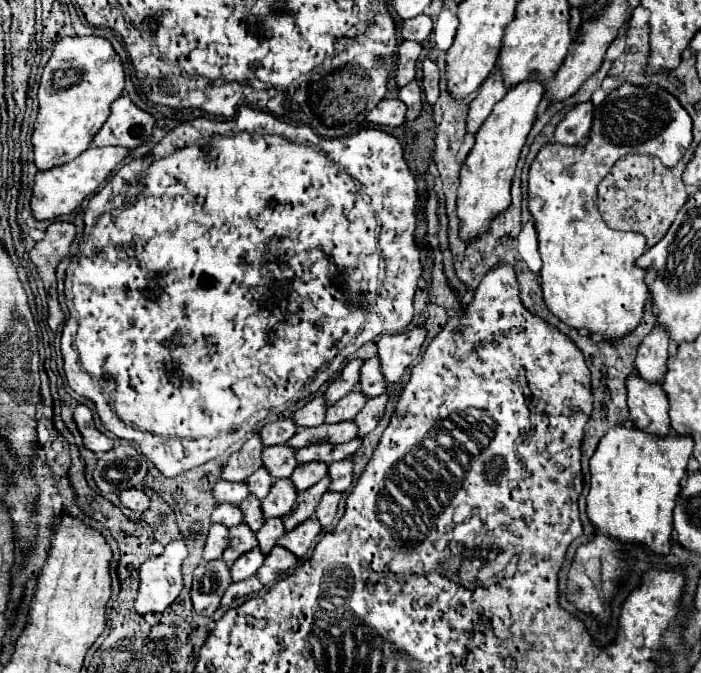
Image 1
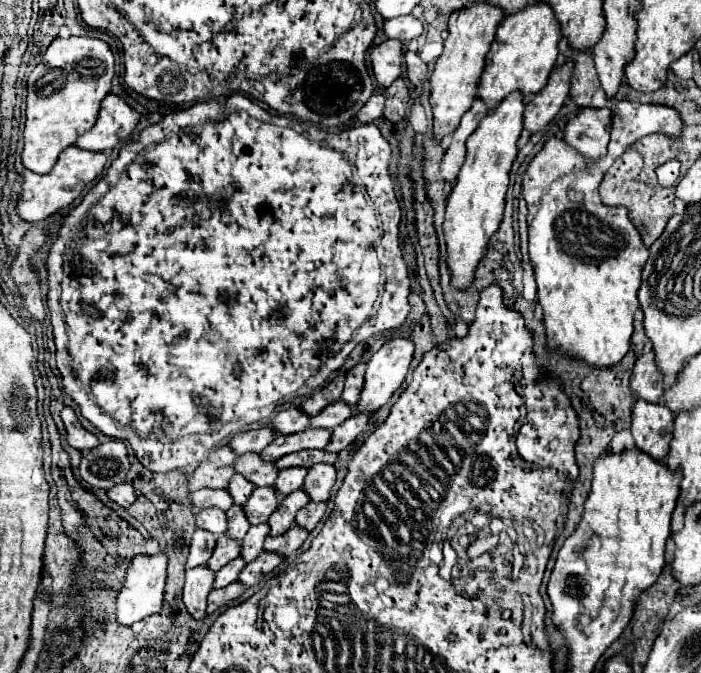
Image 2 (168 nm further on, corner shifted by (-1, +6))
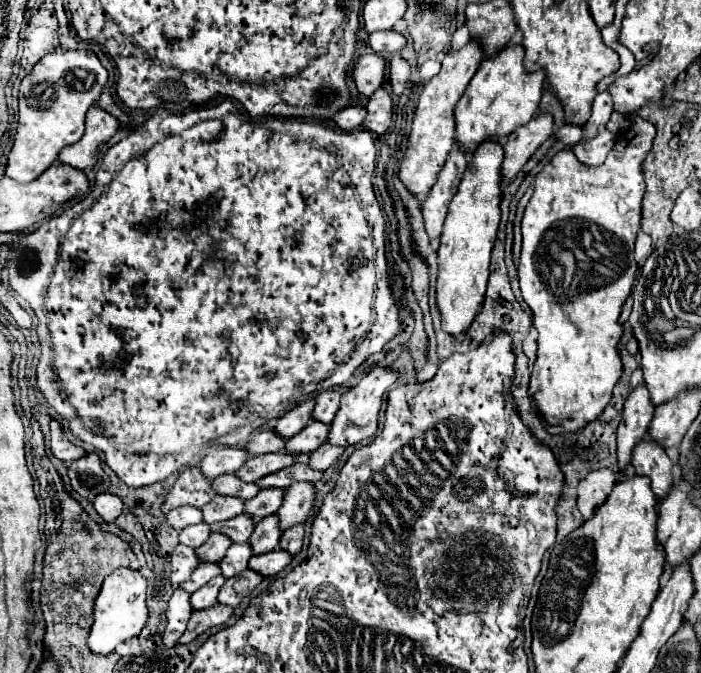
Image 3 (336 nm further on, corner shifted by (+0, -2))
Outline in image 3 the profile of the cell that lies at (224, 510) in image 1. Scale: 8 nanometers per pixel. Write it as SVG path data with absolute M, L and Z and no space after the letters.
M196 523L196 525L188 525L186 529L180 531L180 543L188 545L188 547L200 547L204 545L204 541L208 541L210 537L210 525L208 523Z

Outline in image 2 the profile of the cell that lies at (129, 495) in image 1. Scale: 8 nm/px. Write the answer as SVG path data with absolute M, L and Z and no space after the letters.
M129 483L115 485L113 489L109 489L109 491L107 491L107 497L109 497L111 501L115 501L117 505L121 505L123 509L129 509L129 505L137 499L135 489L133 489L133 485L129 485Z

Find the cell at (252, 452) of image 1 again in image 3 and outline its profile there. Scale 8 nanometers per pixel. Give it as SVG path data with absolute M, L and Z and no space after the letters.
M188 467L178 475L178 481L166 495L162 509L170 511L182 505L204 507L208 501L212 501L212 497L216 497L216 491L212 491L212 479L204 477L198 467Z

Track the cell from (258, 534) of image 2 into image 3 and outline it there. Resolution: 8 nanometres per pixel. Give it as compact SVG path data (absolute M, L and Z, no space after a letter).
M246 541L246 543L240 543L240 545L234 543L234 545L226 551L224 559L220 561L222 575L224 575L224 577L234 577L234 575L242 573L244 569L248 569L248 559L250 559L250 557L252 557L252 549L250 549L248 541Z

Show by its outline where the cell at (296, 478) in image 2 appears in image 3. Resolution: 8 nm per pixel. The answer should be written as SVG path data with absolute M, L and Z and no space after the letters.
M260 489L260 493L254 499L248 499L244 503L244 511L256 521L260 521L268 515L274 515L280 507L280 501L284 501L284 489Z

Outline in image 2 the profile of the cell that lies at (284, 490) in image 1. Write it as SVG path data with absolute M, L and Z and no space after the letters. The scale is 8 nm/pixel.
M273 487L265 489L255 489L249 497L249 501L243 505L243 513L251 525L265 523L269 519L269 513L277 509L277 493L273 493Z

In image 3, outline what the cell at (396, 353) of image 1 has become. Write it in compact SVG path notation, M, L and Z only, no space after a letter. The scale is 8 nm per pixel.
M378 365L372 367L358 385L354 385L348 393L342 395L340 411L336 413L336 417L332 421L328 441L332 445L356 445L356 443L372 437L376 433L376 427L378 427L378 415L382 409L384 395L396 385L398 377L400 377L400 373L392 367L378 367Z

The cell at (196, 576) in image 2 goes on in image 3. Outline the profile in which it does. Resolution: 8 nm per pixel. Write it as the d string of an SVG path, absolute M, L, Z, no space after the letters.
M178 587L168 601L166 617L168 617L168 625L166 625L166 631L164 631L162 639L164 639L164 645L172 647L182 637L182 633L188 627L188 621L192 617L190 593L184 593L184 589Z

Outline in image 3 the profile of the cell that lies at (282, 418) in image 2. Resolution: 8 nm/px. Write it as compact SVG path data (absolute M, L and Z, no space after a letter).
M264 429L264 431L258 431L256 435L252 435L252 439L246 443L246 449L248 449L252 455L276 453L276 451L282 451L282 449L284 449L286 441L288 441L288 439L280 437L274 429Z

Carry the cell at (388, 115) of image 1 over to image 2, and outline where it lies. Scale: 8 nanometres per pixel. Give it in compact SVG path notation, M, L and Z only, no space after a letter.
M373 93L371 97L369 97L369 101L361 107L361 111L357 113L357 119L361 121L361 123L371 123L371 121L375 121L375 119L379 119L381 117L381 109L383 109L383 101L385 101L385 97L383 97L383 93Z

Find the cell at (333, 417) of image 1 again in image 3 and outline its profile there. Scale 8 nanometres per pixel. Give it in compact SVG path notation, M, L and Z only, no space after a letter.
M312 421L308 427L302 429L302 433L288 439L286 451L288 453L312 453L326 441L328 429L330 425L324 425L322 421Z

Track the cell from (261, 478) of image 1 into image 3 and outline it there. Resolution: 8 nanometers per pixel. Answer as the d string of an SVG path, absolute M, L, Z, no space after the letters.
M216 495L208 505L202 507L202 511L204 511L204 521L212 525L244 513L244 501L240 501L240 497Z

